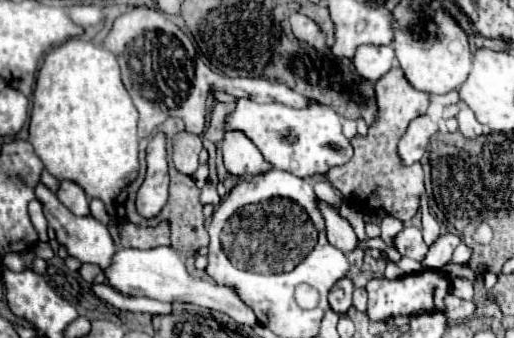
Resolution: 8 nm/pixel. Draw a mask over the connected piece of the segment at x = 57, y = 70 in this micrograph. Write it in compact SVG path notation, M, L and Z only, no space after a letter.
M69 38L45 56L33 92L29 144L49 174L57 180L77 182L85 190L87 198L101 198L105 204L111 204L119 192L137 178L137 108L121 82L117 58L107 48L91 40Z

